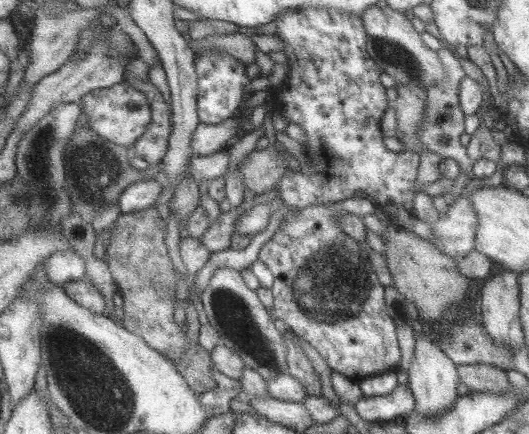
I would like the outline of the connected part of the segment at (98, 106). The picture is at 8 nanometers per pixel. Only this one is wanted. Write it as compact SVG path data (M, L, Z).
M122 82L111 87L90 91L82 98L84 100L83 112L86 112L90 127L100 136L120 146L126 146L129 150L134 149L138 138L148 130L152 122L152 103L146 93L134 87L132 83Z

